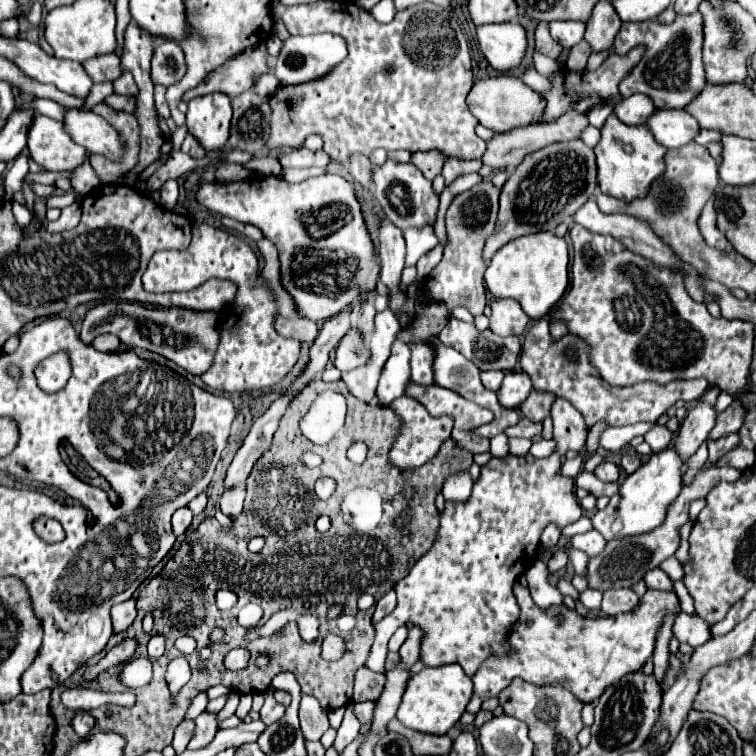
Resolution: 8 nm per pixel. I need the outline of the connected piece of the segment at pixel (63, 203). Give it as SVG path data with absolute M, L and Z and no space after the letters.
M66 192L64 194L52 194L47 200L47 208L58 207L60 209L71 205L74 202L81 201L82 196L75 192Z

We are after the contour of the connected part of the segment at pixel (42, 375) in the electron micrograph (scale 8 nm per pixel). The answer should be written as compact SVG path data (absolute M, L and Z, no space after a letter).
M63 351L44 359L35 369L37 384L46 393L62 389L71 377L71 373L70 360L68 356L63 356Z

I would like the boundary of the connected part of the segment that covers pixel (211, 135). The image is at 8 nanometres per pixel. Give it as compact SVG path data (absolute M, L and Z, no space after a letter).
M208 93L188 103L186 127L206 151L220 151L226 145L230 119L230 97L224 93Z

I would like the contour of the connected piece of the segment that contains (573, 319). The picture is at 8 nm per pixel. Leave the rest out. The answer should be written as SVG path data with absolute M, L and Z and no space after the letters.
M572 225L570 239L574 247L572 283L560 299L560 305L550 313L550 323L564 321L572 335L586 339L590 347L590 363L596 367L600 377L604 377L612 387L630 387L644 381L666 385L676 379L706 379L708 387L716 385L730 395L742 391L752 361L752 323L714 319L704 303L696 303L686 293L682 275L628 251L610 235L596 235L580 225Z

